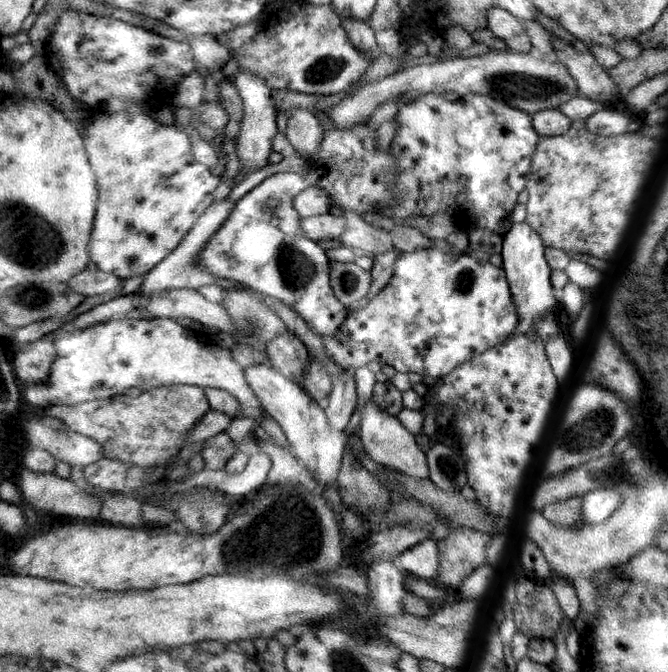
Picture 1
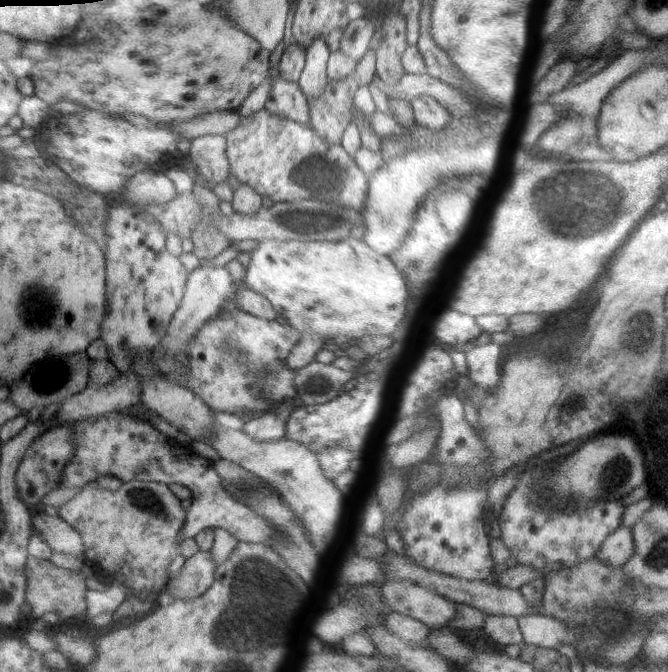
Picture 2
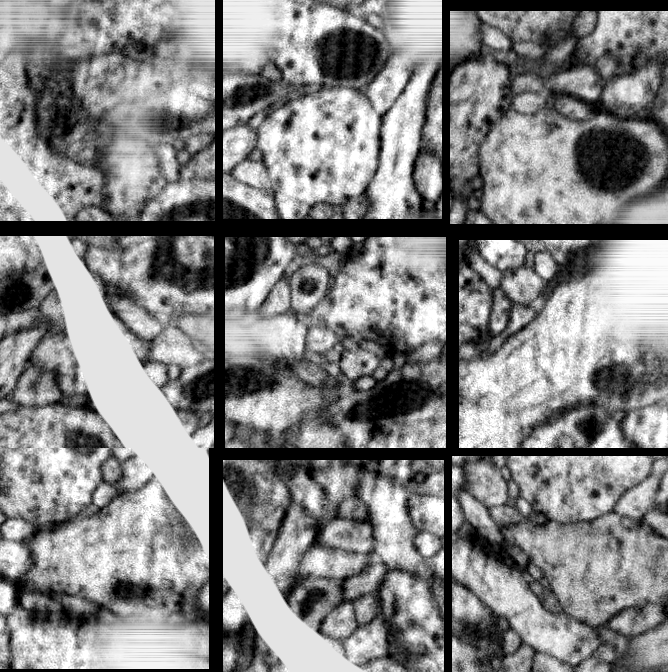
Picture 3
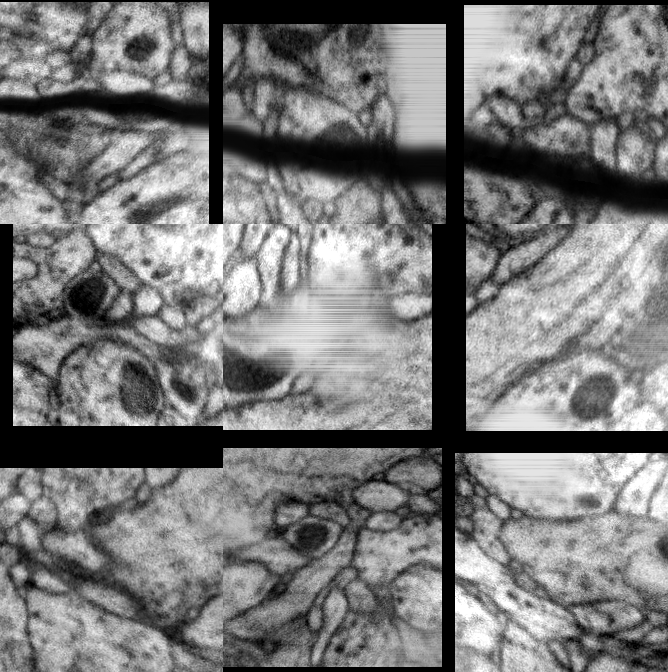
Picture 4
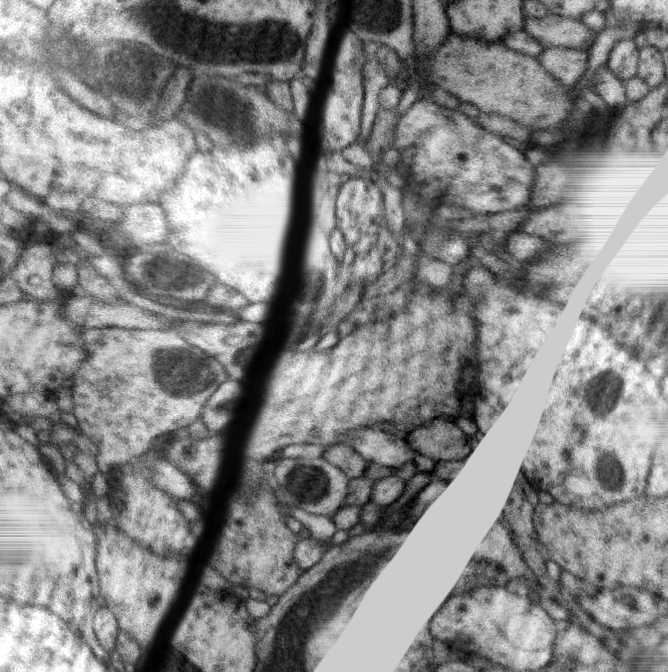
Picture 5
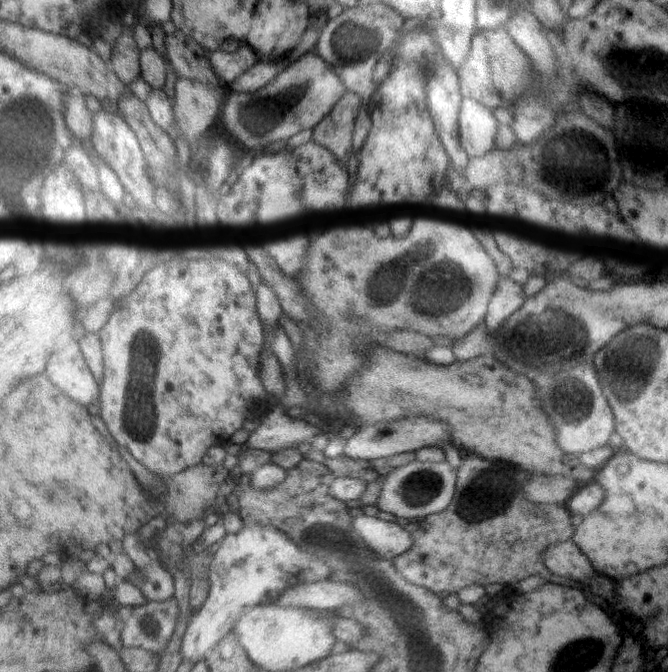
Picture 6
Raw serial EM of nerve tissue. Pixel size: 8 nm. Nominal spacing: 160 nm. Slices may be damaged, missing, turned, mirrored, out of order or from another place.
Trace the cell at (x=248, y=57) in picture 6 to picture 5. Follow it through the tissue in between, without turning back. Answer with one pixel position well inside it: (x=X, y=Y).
(x=556, y=31)

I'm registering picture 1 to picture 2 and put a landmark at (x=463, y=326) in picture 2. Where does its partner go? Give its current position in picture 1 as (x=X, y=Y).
(x=538, y=265)

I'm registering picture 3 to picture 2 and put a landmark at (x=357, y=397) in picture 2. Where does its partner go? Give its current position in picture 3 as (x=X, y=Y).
(x=336, y=291)

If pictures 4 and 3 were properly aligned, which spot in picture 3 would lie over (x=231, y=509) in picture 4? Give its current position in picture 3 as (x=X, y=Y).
(x=259, y=512)

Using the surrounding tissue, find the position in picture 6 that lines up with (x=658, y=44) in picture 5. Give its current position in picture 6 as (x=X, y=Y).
(x=121, y=23)

